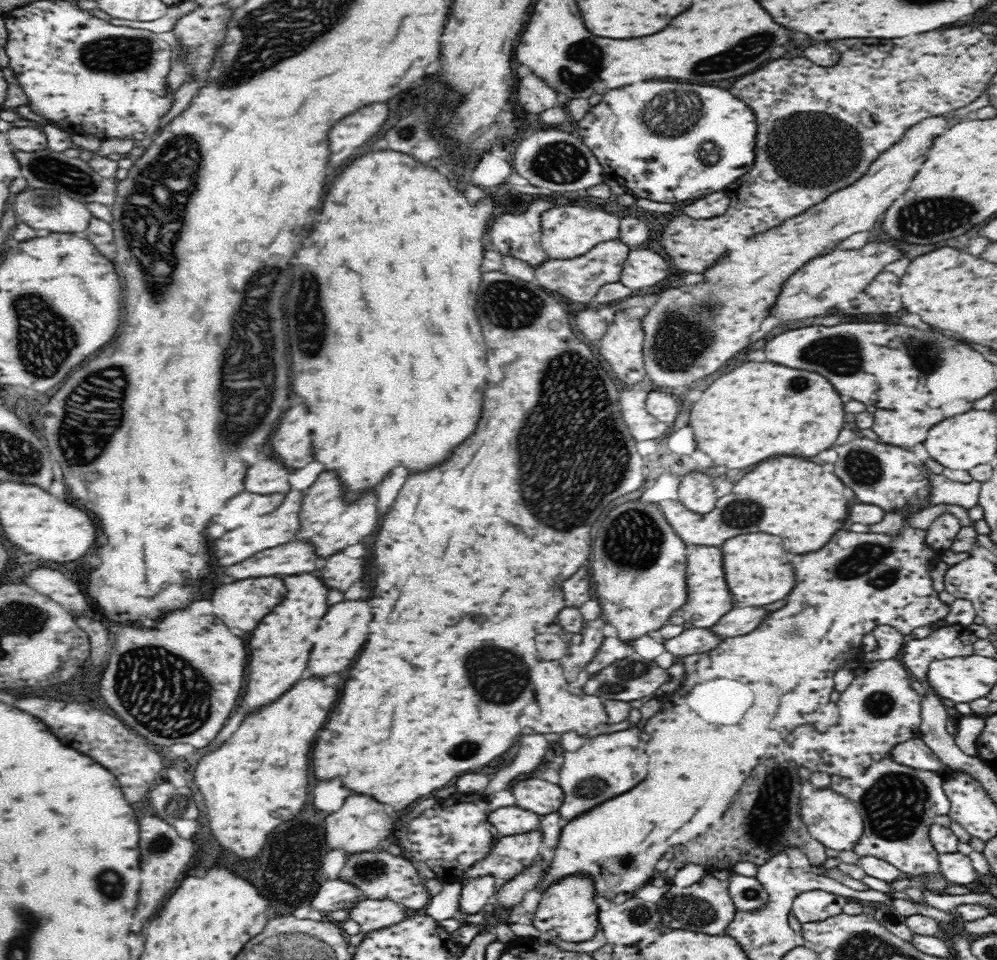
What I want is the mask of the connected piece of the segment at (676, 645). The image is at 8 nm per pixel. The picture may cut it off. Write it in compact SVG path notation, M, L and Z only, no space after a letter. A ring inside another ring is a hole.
M689 628L670 639L664 639L663 647L674 657L688 656L716 648L721 638L714 636L708 629Z

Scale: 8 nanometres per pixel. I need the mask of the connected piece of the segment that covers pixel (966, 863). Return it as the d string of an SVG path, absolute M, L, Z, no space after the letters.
M958 851L939 854L939 861L941 874L952 885L970 884L980 878L970 857Z

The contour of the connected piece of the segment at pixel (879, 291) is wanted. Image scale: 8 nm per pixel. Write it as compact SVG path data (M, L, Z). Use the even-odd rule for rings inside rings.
M880 271L854 299L838 303L837 308L843 310L843 314L851 315L898 312L902 308L898 284L898 276L892 272Z

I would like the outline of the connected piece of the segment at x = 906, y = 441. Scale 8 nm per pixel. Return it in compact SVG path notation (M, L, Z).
M946 404L941 407L925 407L915 410L884 410L877 409L873 413L872 432L878 436L882 444L890 444L900 448L912 448L914 444L922 444L927 436L926 432L936 424L968 412L972 404Z

